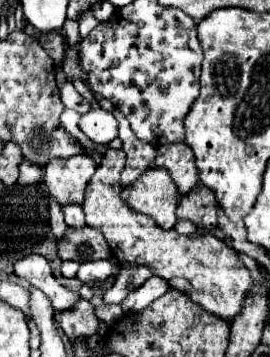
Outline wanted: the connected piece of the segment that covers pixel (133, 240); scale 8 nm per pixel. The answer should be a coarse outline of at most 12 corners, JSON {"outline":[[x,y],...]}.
{"outline":[[109,148],[83,202],[119,262],[149,266],[233,322],[253,278],[213,234],[179,236],[121,200]]}

